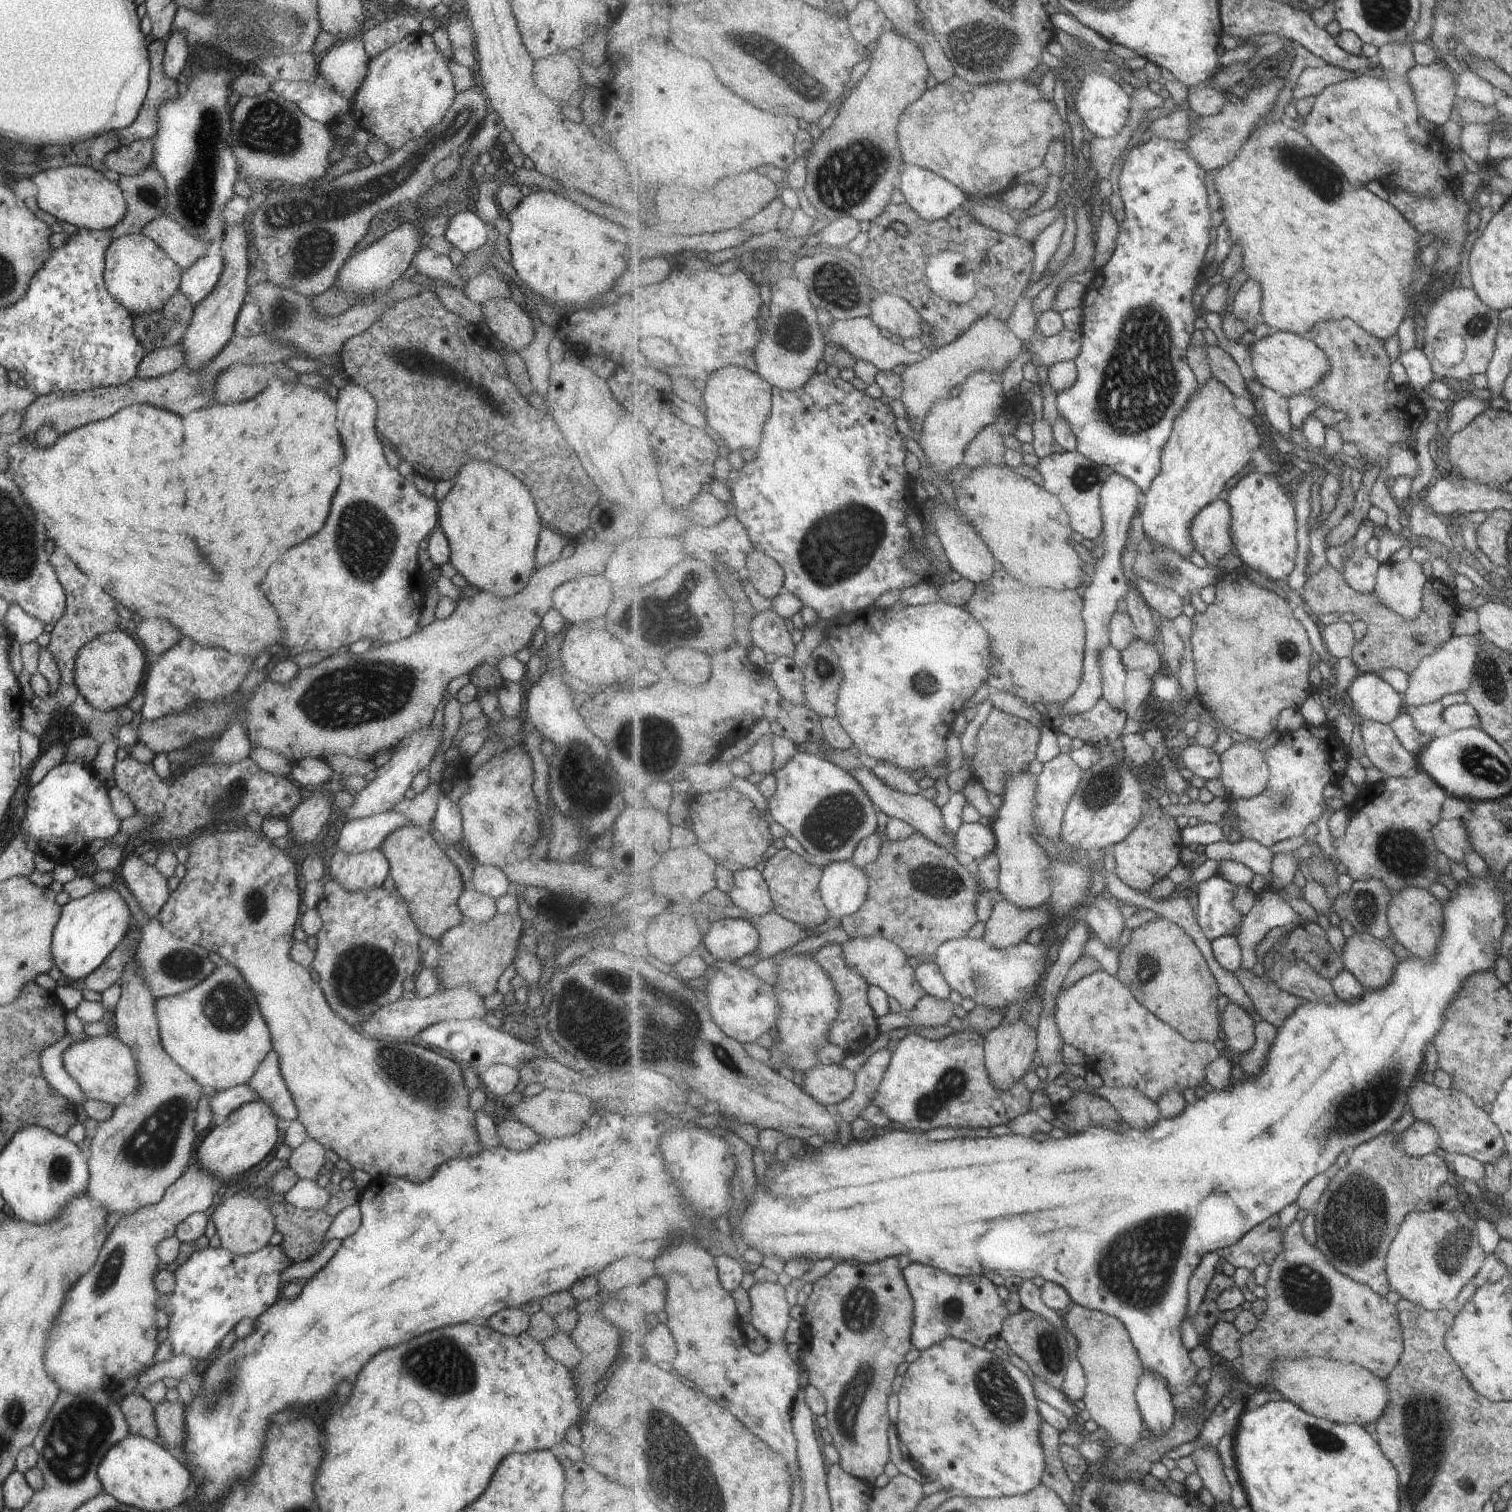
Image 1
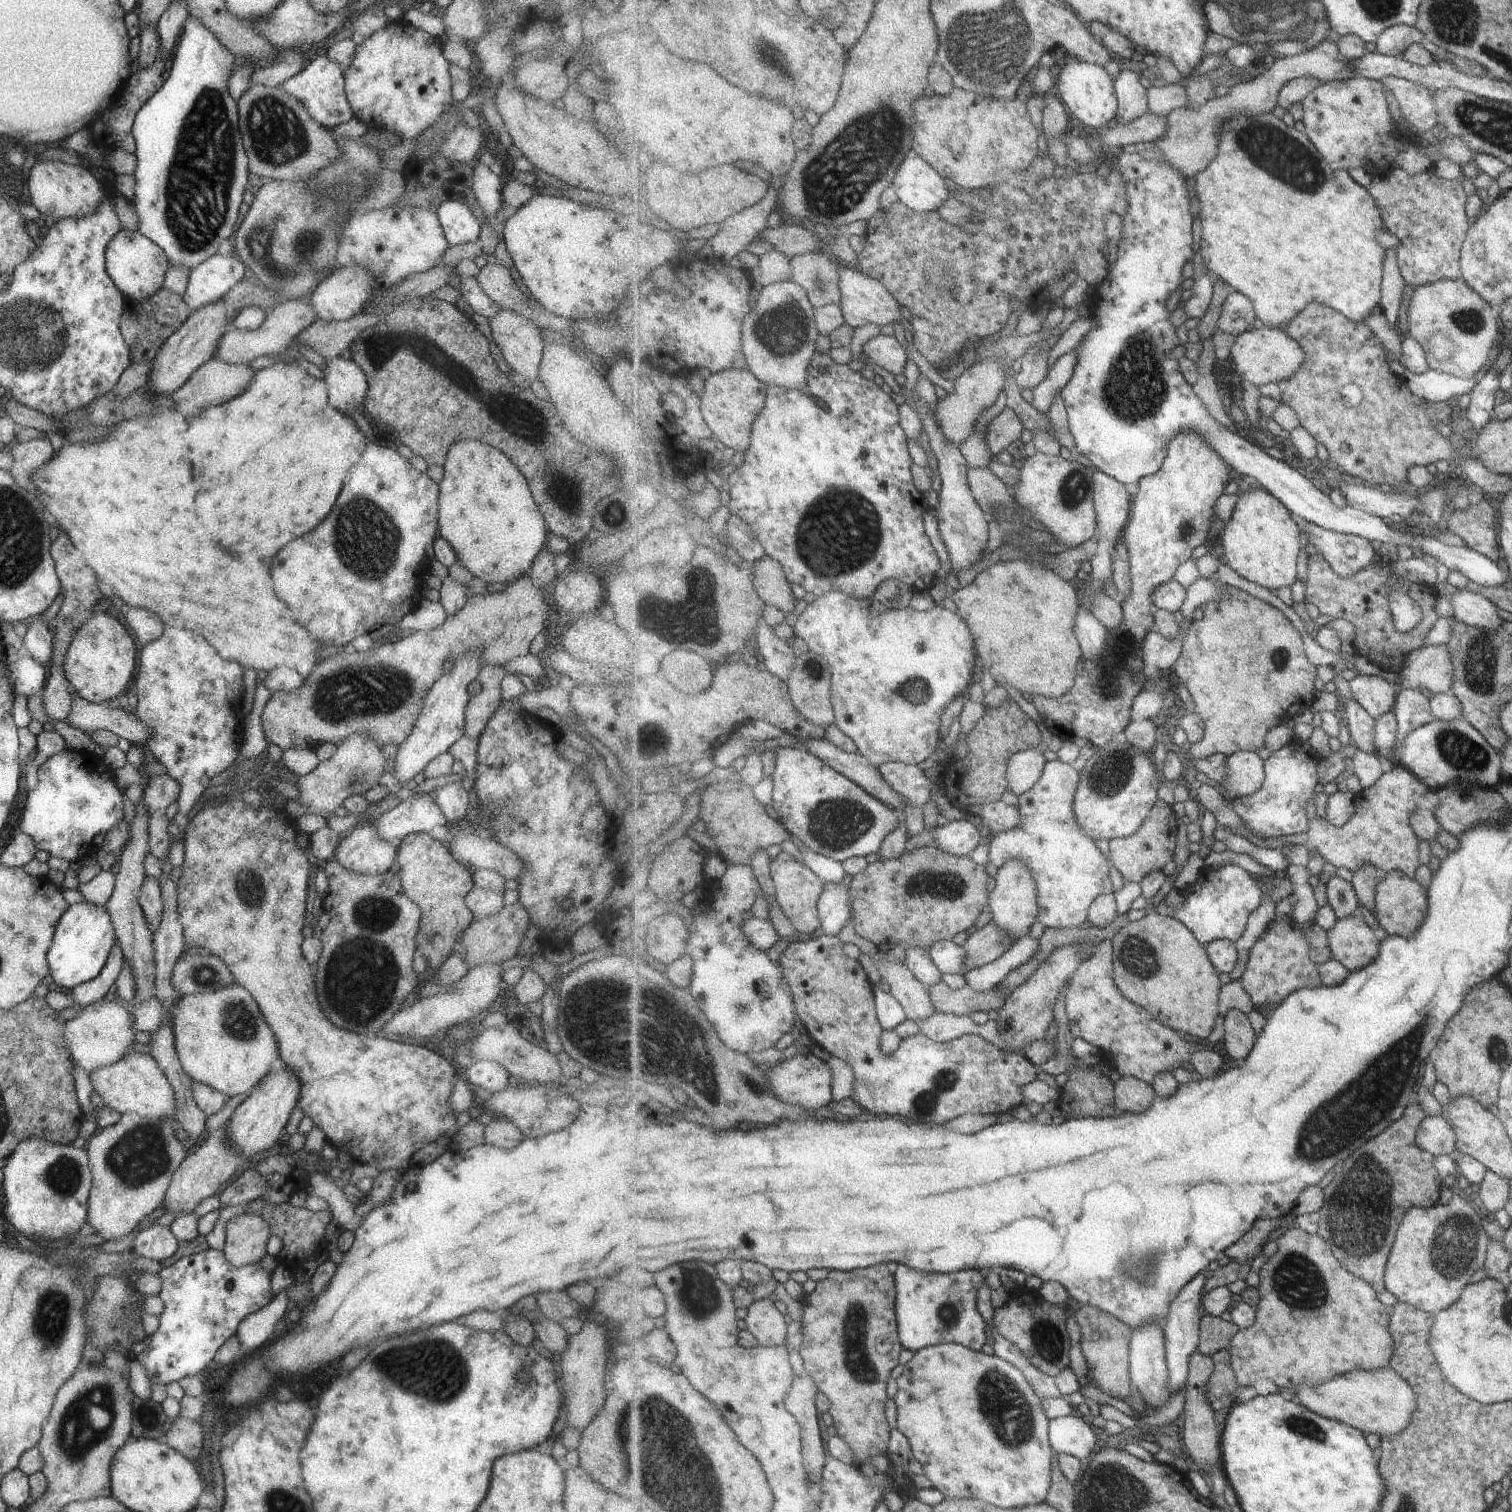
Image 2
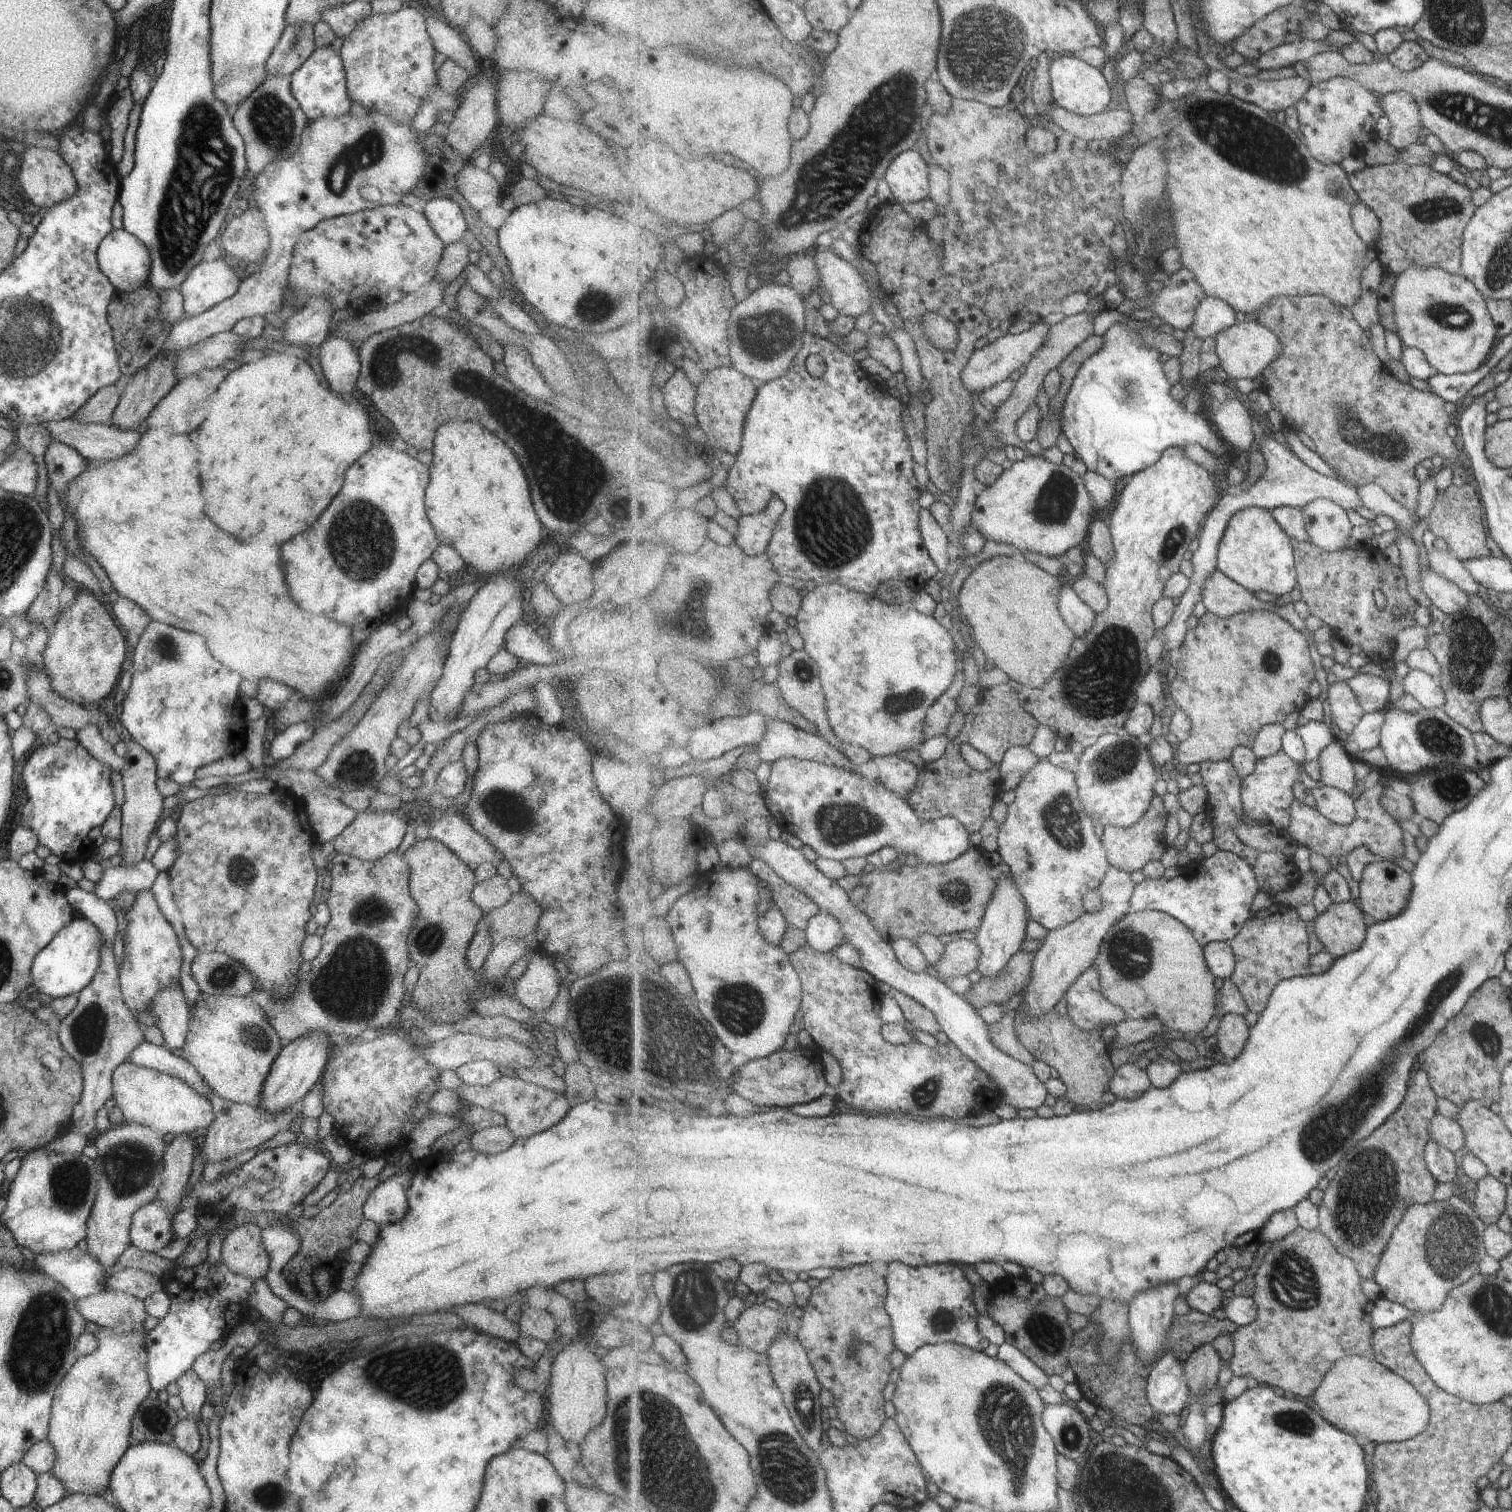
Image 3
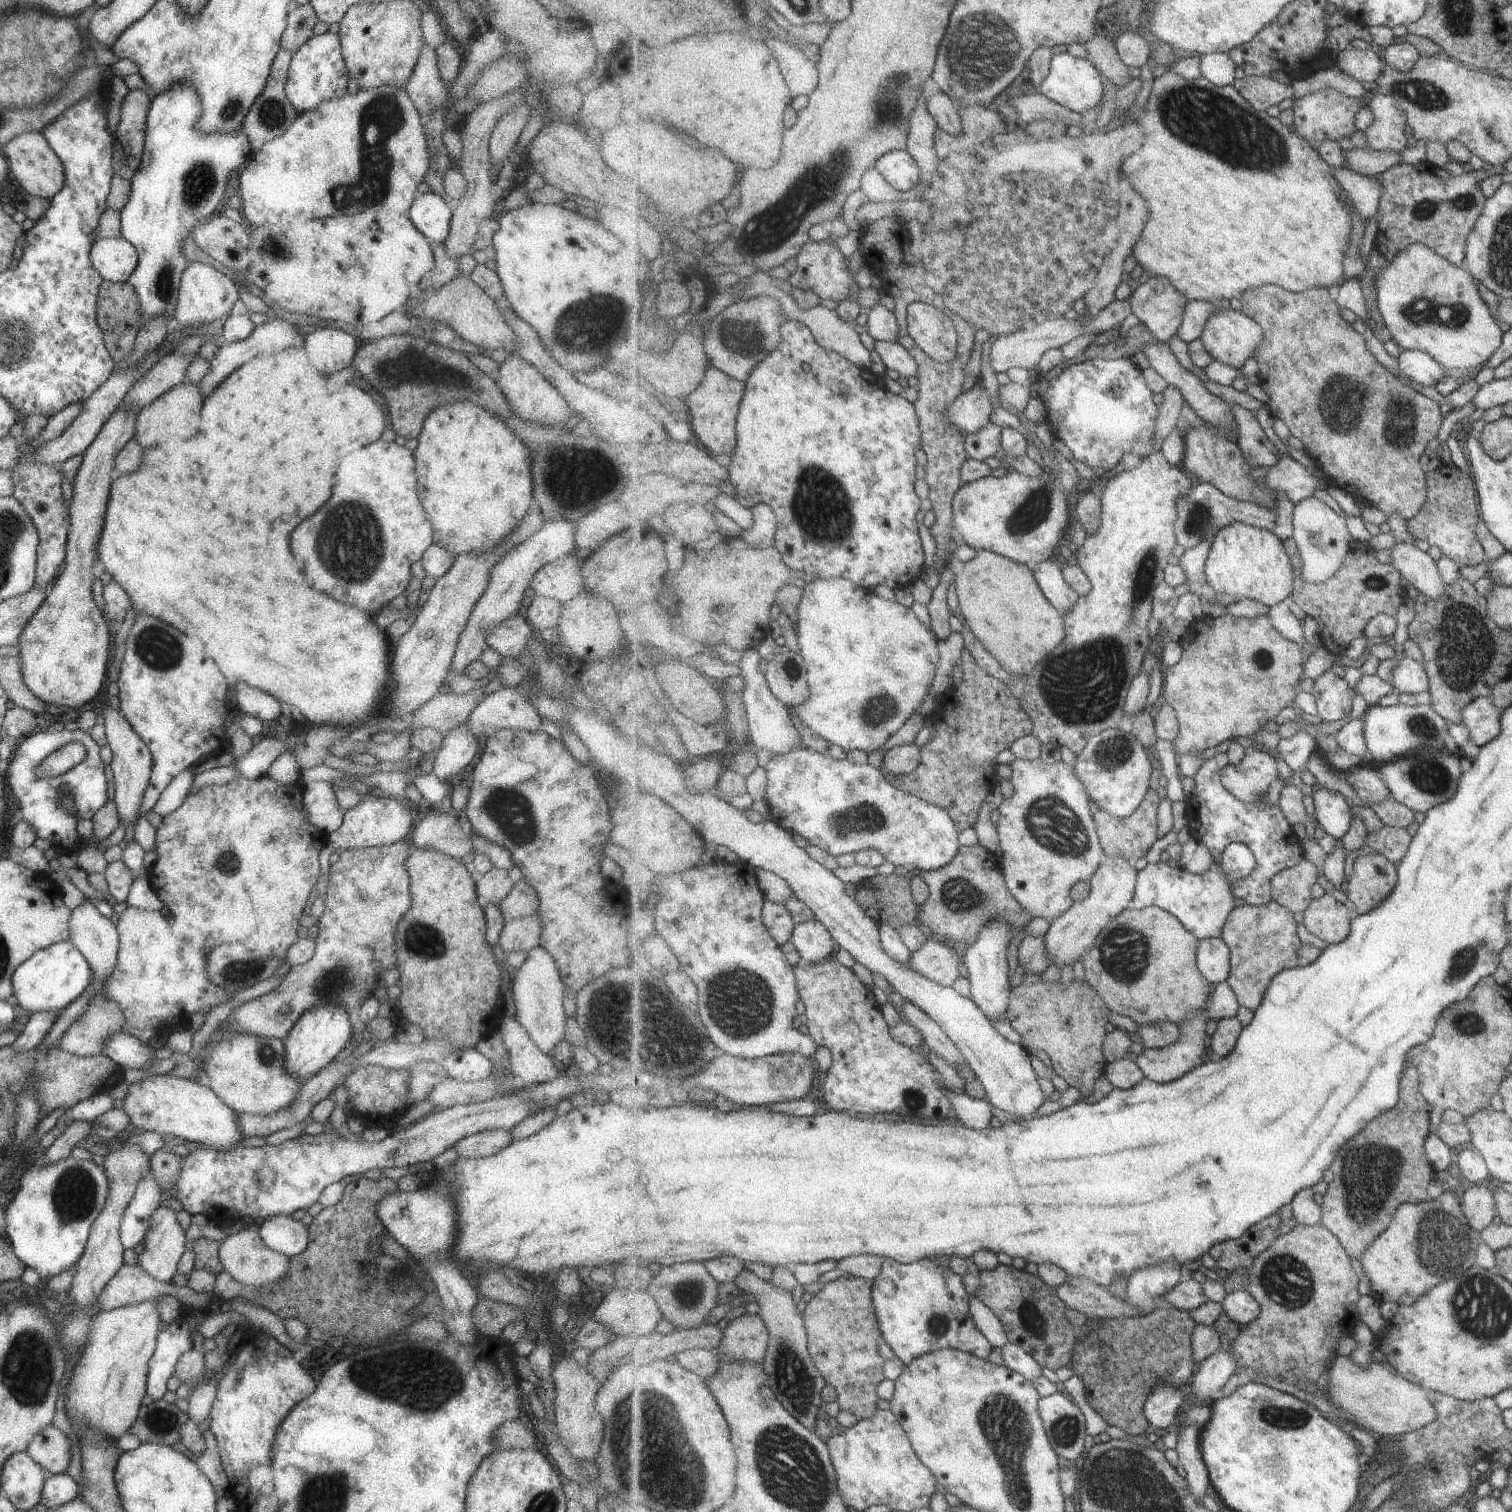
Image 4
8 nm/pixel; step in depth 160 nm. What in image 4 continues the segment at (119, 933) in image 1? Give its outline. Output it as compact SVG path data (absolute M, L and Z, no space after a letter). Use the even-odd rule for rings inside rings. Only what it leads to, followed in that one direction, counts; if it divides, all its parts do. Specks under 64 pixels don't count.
M69 939L59 941L29 955L14 968L9 980L12 984L13 1004L30 1014L37 1011L61 1010L75 1000L88 986L92 970Z

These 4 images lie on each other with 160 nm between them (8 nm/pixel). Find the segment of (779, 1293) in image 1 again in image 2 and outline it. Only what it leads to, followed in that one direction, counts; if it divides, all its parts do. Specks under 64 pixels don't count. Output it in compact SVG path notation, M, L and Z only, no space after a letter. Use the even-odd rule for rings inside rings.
M765 1298L755 1301L747 1309L744 1322L761 1345L776 1347L785 1344L787 1322L773 1300Z

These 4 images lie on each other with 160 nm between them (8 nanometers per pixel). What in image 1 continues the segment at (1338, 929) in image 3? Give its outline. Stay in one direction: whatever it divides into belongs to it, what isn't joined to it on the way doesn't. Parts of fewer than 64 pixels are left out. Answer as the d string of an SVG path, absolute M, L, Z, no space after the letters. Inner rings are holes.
M1356 932L1347 939L1343 962L1366 990L1384 989L1396 974L1400 960L1386 941Z

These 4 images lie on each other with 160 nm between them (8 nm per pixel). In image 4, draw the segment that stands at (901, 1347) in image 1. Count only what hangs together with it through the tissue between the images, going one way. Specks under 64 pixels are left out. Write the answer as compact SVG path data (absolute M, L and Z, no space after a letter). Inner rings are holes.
M853 1273L843 1275L834 1281L825 1284L821 1292L818 1292L806 1304L803 1312L806 1329L808 1330L809 1352L817 1368L824 1375L826 1382L837 1389L838 1409L849 1411L857 1420L870 1419L879 1410L877 1402L878 1387L886 1379L884 1364L886 1358L879 1352L879 1339L883 1337L880 1329L880 1318L877 1314L874 1301L874 1282L865 1277L858 1277Z

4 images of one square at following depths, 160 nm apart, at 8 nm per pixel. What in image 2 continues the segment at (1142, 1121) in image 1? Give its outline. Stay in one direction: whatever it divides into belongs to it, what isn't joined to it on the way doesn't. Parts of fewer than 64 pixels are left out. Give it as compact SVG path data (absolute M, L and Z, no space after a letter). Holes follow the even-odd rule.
M1116 1077L1114 1095L1122 1113L1144 1113L1156 1099L1155 1089L1135 1077Z

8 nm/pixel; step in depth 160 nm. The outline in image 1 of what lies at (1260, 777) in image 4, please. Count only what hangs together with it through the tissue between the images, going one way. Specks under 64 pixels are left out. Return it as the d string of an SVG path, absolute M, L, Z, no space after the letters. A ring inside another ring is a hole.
M1329 722L1318 727L1306 725L1285 734L1266 749L1265 756L1270 766L1267 790L1253 799L1235 801L1229 814L1243 839L1253 839L1269 847L1285 838L1303 836L1309 824L1319 822L1327 808L1323 792L1329 784L1338 786L1343 776L1347 776L1350 752Z

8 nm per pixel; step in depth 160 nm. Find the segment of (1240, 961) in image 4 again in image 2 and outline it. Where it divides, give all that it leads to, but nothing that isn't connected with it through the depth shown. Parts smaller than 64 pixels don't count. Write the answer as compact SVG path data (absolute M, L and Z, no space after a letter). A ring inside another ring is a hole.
M1290 917L1282 923L1272 922L1251 949L1242 976L1243 986L1257 1008L1282 1003L1288 996L1304 988L1324 986L1318 967L1310 957L1310 944L1302 933L1301 924Z

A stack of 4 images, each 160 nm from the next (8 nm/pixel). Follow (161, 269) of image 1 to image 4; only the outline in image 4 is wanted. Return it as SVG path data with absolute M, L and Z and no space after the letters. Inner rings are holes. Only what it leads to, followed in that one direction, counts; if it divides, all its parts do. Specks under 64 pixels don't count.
M121 235L95 240L88 255L103 281L125 283L137 266L135 247Z

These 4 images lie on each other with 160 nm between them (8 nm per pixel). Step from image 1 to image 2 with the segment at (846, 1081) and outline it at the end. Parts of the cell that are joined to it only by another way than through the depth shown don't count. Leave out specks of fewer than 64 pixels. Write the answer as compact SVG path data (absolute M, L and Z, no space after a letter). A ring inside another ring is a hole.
M810 1054L796 1055L790 1059L784 1060L780 1064L768 1070L765 1068L765 1074L772 1084L774 1095L788 1105L799 1105L806 1109L817 1110L821 1106L831 1105L833 1100L833 1072L826 1061L819 1060L817 1056Z

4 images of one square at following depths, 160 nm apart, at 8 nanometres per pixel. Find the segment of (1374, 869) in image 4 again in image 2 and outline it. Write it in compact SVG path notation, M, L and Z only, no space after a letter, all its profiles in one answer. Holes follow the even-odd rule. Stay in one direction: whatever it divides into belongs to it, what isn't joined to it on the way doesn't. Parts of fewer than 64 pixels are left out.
M1403 871L1387 874L1376 888L1376 912L1380 925L1390 935L1399 935L1408 939L1416 936L1426 917L1426 888L1415 879L1409 878Z

